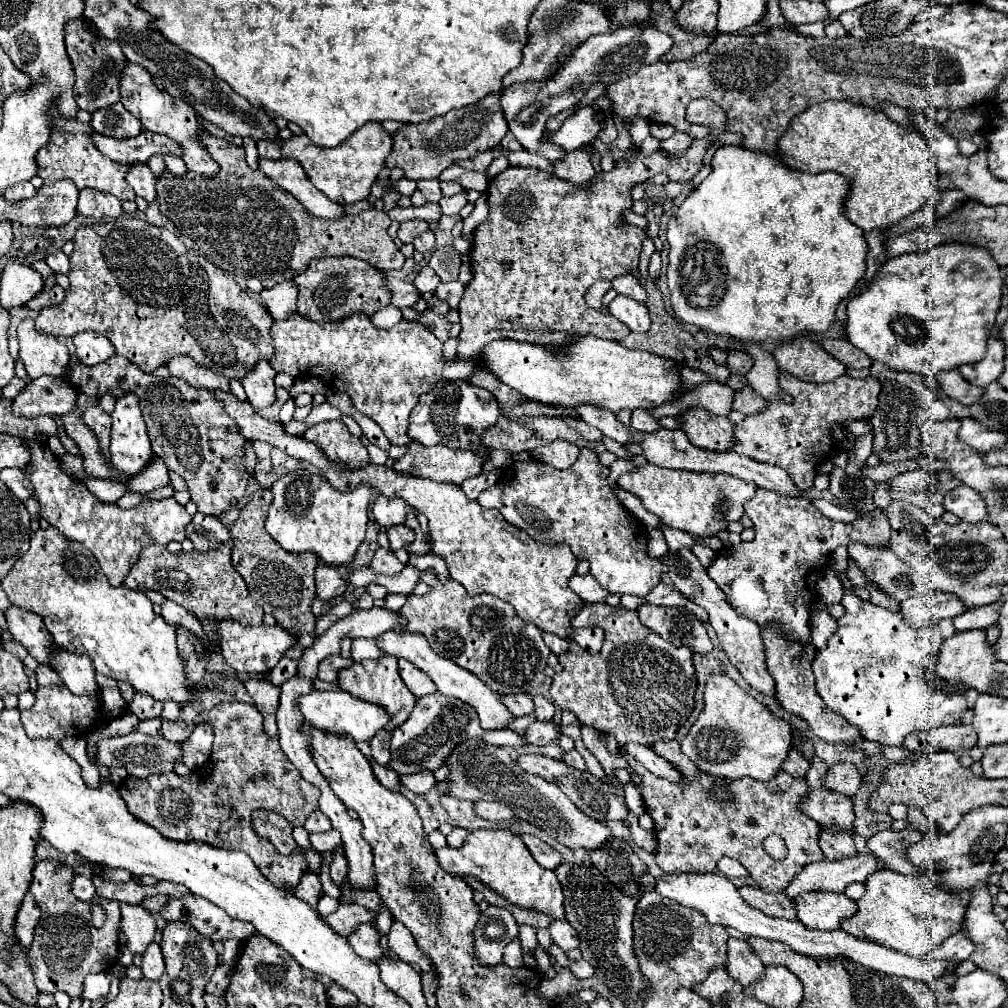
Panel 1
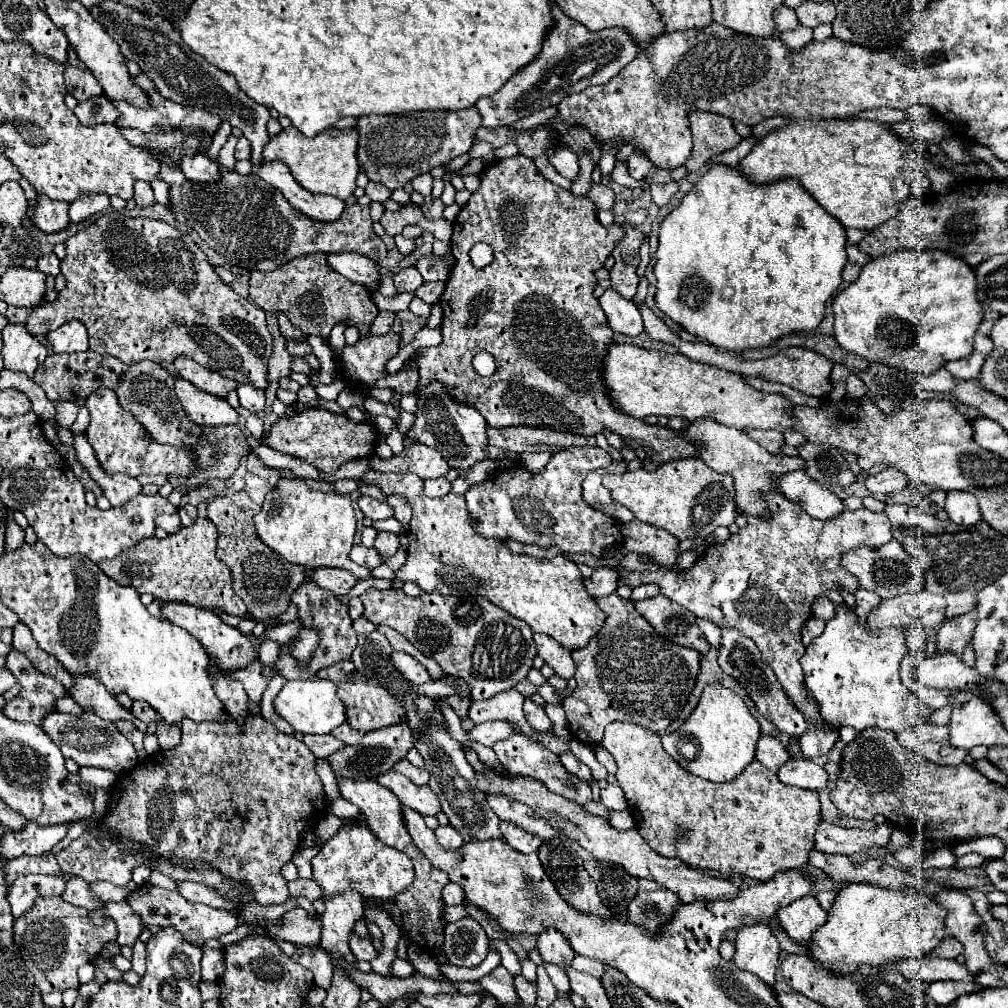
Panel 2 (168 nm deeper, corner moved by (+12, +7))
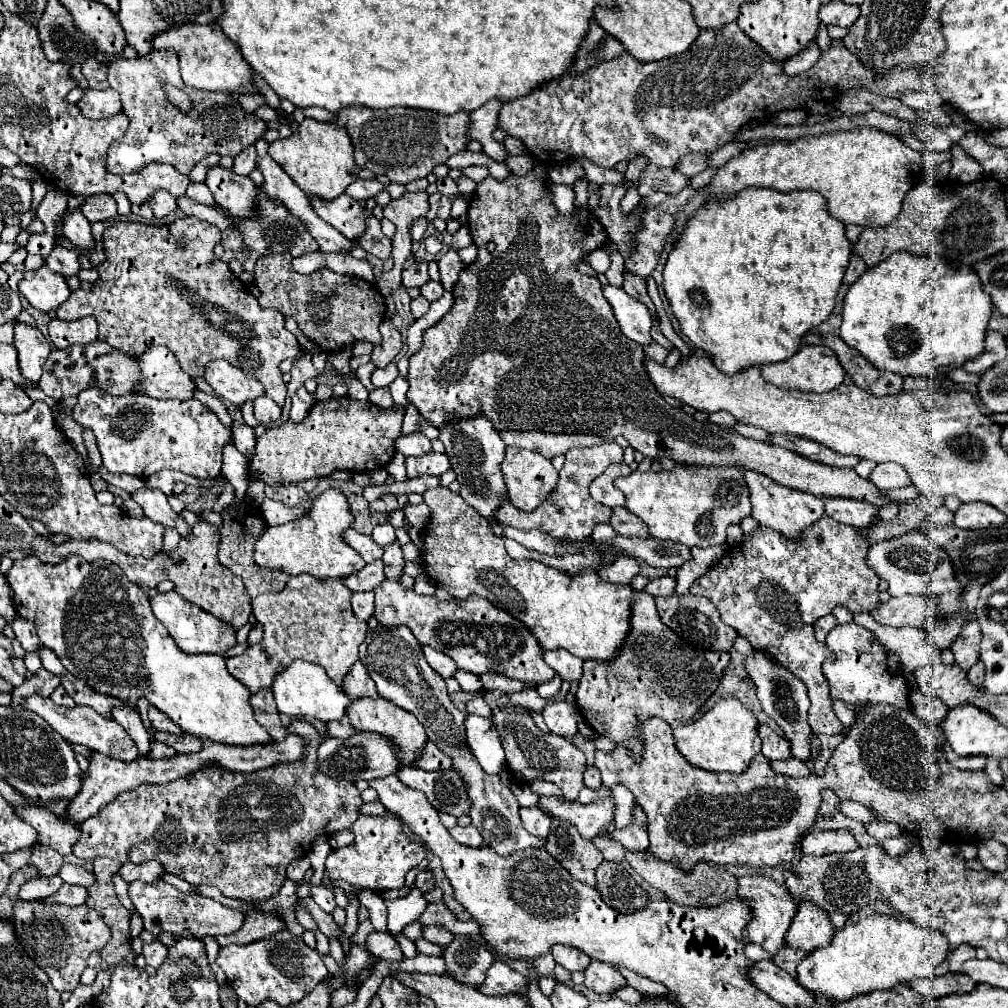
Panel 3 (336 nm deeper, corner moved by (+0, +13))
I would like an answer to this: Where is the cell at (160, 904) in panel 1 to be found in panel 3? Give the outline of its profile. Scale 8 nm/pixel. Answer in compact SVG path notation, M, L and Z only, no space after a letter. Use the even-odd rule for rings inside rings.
M65 863L59 873L57 873L65 883L71 885L83 885L83 887L91 887L91 883L95 883L95 875L91 875L91 871L87 871L83 865L75 865L75 863Z

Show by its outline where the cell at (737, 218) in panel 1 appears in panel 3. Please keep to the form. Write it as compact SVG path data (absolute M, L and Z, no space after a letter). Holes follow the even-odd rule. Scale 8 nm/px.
M747 187L739 193L735 193L733 197L721 201L717 197L709 199L705 205L701 205L685 223L681 237L677 239L677 243L673 245L667 263L665 263L665 271L663 271L663 289L665 295L669 299L669 305L681 325L681 333L685 337L689 337L697 349L705 351L707 355L711 355L711 359L715 359L715 365L727 373L733 375L741 369L747 369L751 365L763 365L763 363L775 363L775 361L785 361L791 355L797 353L799 345L801 345L801 337L811 331L813 327L821 325L833 311L835 307L835 297L837 291L841 287L843 275L847 271L849 265L849 257L851 257L851 243L845 237L845 223L839 223L839 219L831 217L831 213L827 211L827 201L823 201L823 197L817 191L789 191L789 193L781 193L781 191L773 191L773 189L763 189L763 187Z

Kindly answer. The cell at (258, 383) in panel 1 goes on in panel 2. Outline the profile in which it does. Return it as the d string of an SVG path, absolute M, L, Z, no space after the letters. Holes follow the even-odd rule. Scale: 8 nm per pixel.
M239 385L237 395L243 409L257 415L265 411L265 393L259 393L259 389L251 389L251 385Z

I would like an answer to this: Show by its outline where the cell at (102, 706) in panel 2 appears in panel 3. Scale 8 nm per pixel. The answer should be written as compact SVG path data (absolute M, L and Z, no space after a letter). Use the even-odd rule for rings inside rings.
M123 705L123 707L115 707L113 717L131 735L131 739L137 743L139 753L147 755L149 753L149 735L147 735L143 721L141 721L141 713L131 705Z

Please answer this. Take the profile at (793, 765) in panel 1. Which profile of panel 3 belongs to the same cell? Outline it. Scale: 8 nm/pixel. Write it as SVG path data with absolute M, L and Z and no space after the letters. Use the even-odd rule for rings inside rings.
M759 725L759 737L761 737L761 753L769 759L789 759L791 757L791 743L787 743L785 737L777 735L767 725Z

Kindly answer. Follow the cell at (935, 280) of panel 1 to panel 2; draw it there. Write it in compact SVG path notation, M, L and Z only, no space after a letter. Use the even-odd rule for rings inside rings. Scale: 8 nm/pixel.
M901 249L871 259L859 277L831 303L835 313L835 341L841 349L861 355L869 363L883 363L919 375L935 373L947 361L965 359L973 351L973 335L983 321L981 303L975 297L975 273L959 257L939 251Z

